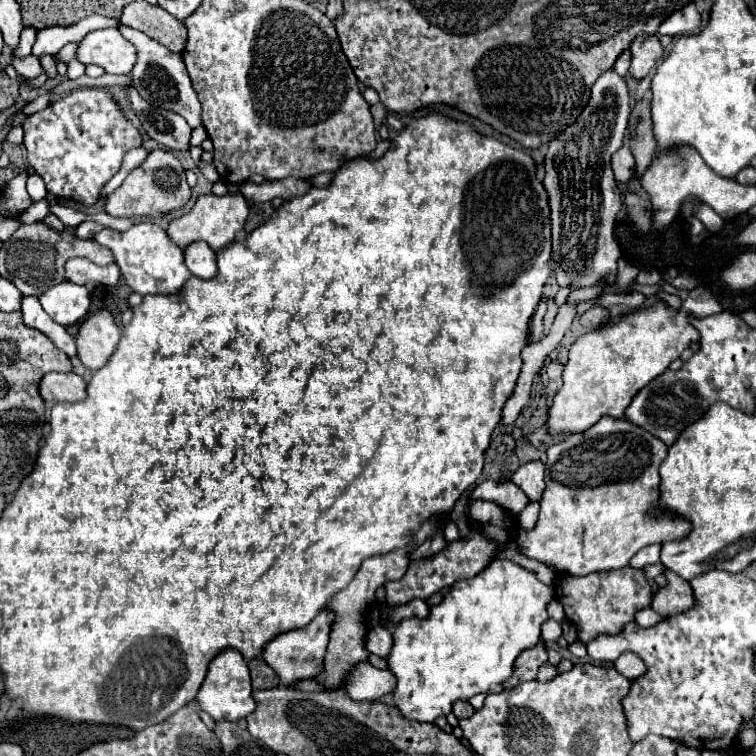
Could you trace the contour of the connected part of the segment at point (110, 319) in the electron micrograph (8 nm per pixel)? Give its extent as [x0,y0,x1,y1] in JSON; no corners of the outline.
[76,308,120,370]

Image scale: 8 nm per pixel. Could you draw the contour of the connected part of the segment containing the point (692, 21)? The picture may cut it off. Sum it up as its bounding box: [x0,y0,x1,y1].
[658,2,700,36]

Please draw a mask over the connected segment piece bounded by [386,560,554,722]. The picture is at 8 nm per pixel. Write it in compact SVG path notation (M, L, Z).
M494 560L484 572L472 580L460 580L452 584L444 600L430 608L430 616L424 620L408 618L400 622L394 632L394 648L390 652L388 668L396 674L396 706L406 718L418 722L432 722L438 716L446 716L456 700L470 700L474 694L488 692L494 684L502 684L512 676L514 660L520 652L534 648L540 642L542 624L548 620L548 604L554 600L554 592L548 584L536 578L536 572L522 568L512 560Z

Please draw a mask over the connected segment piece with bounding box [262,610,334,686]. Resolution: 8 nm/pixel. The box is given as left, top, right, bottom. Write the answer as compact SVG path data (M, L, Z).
M322 610L322 612L318 612L318 616L308 626L304 626L300 630L284 632L284 634L276 636L276 640L270 640L264 646L262 658L278 674L282 686L290 686L296 680L312 678L314 674L320 672L320 664L322 664L322 658L324 658L326 646L328 646L328 634L330 634L330 622L332 622L332 618L334 616L330 612Z

